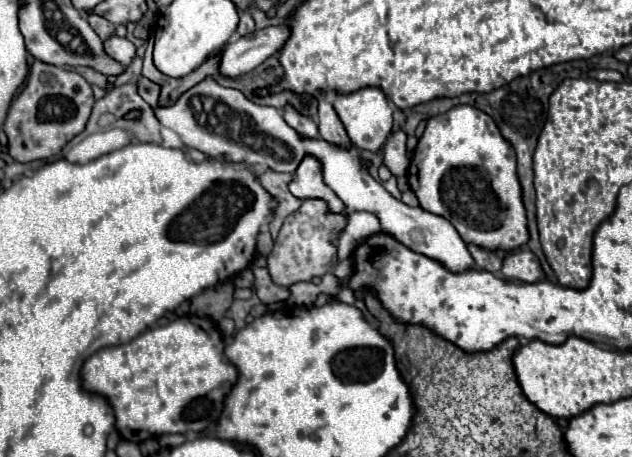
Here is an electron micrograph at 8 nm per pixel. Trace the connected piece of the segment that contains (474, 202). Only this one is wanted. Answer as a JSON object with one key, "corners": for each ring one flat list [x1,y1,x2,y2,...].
{"corners":[[459,105,443,115,431,117,423,137,417,143,407,177,419,205,429,213,445,217,465,243,473,243,489,251,511,251,527,243,527,217,515,173,515,153,511,153,511,145,501,137,495,121,491,121,487,113,471,105]]}

